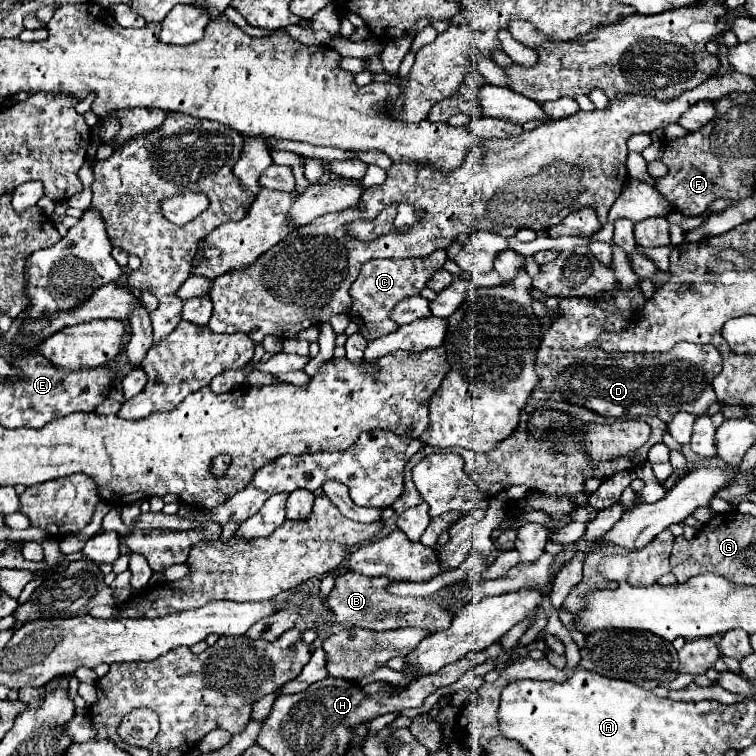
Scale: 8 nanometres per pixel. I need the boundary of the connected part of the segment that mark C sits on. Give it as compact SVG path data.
M441 249L423 259L373 259L373 261L367 261L361 267L355 283L349 289L349 295L353 299L349 316L359 325L359 333L367 341L373 341L381 335L397 331L399 325L391 319L391 311L395 309L395 305L405 297L419 295L421 289L425 289L425 285L433 277L433 273L439 267L443 267L445 261L447 261L447 255Z

